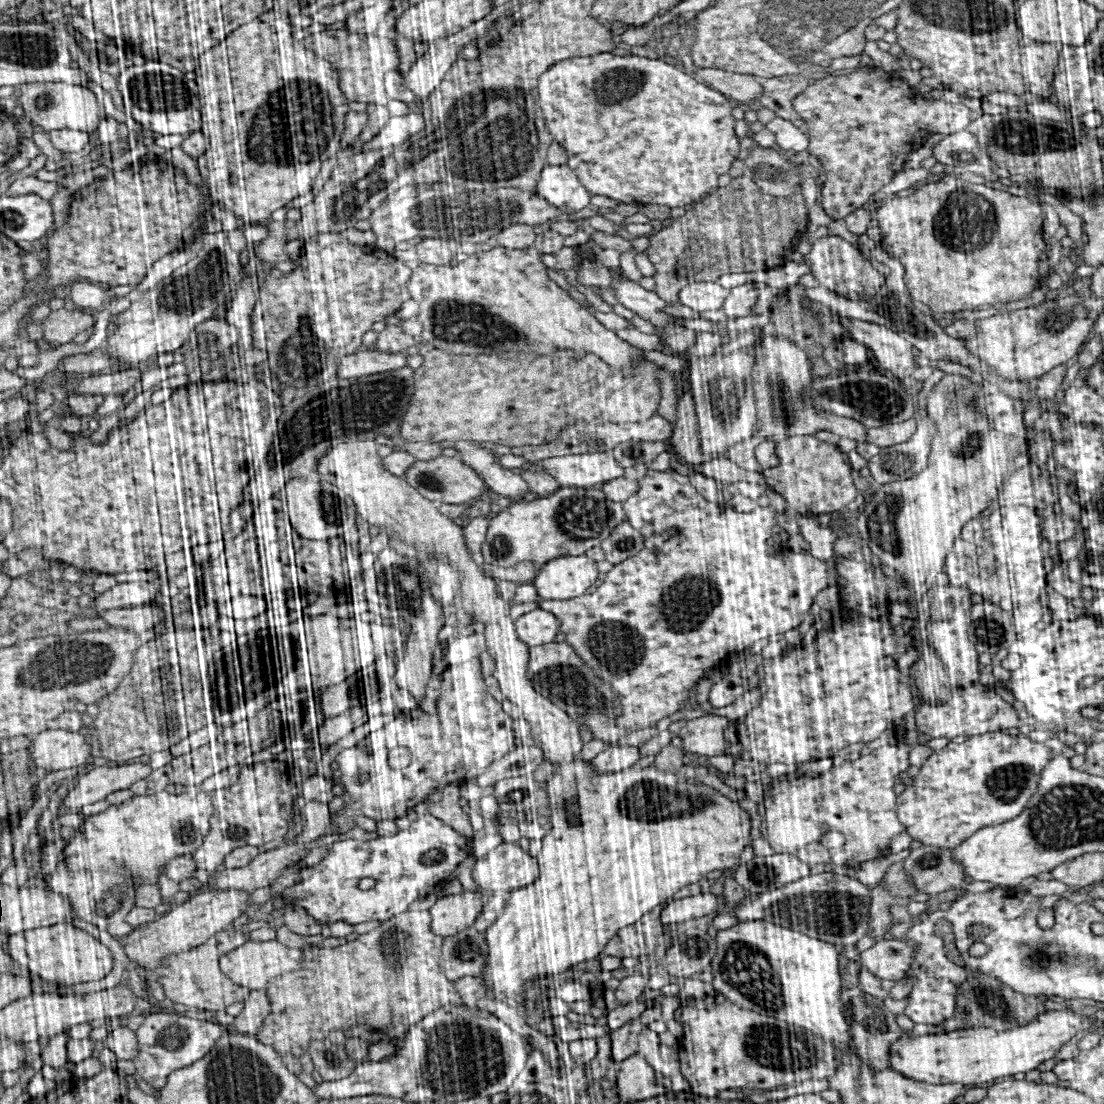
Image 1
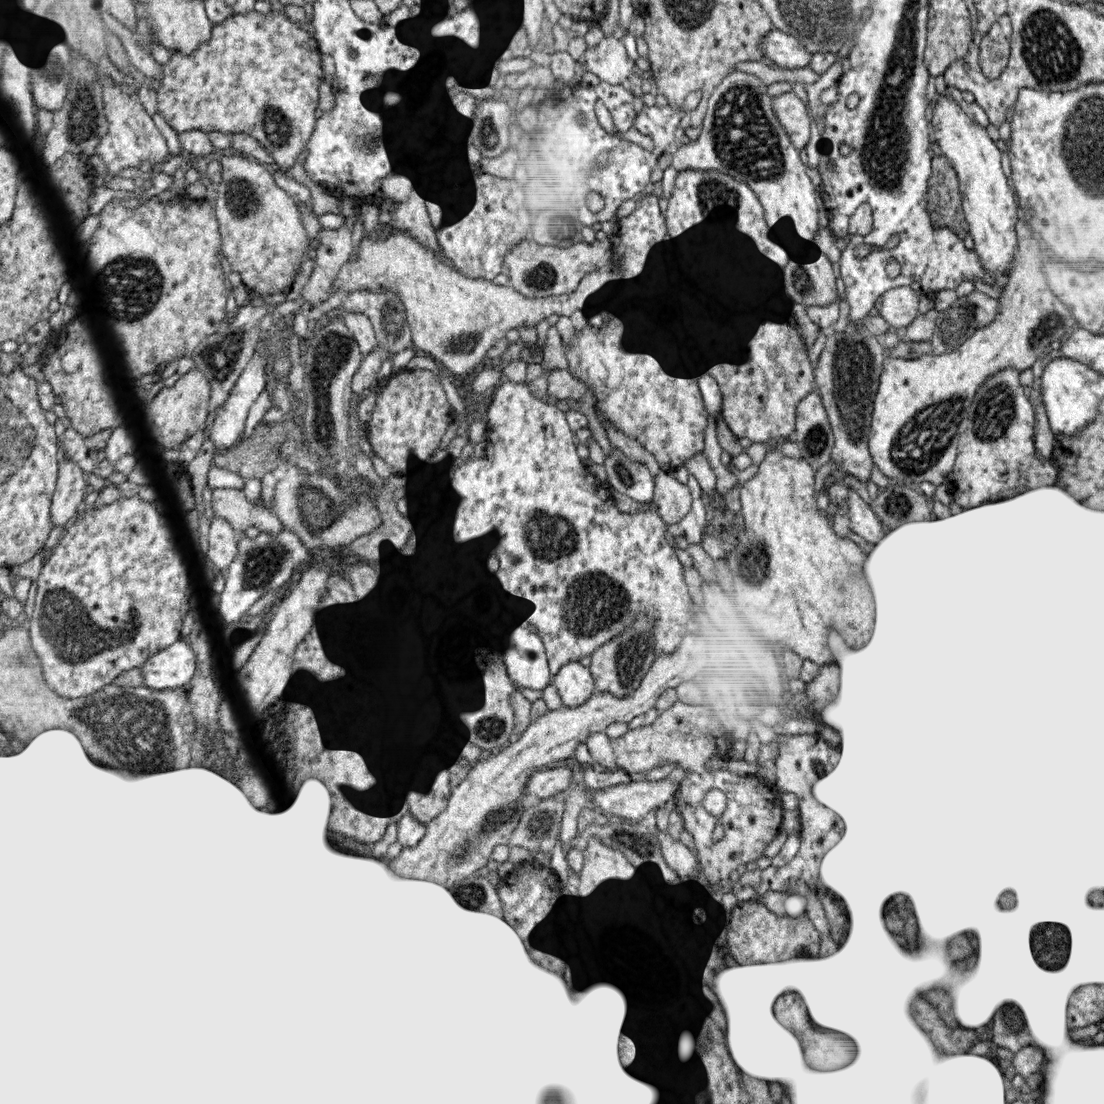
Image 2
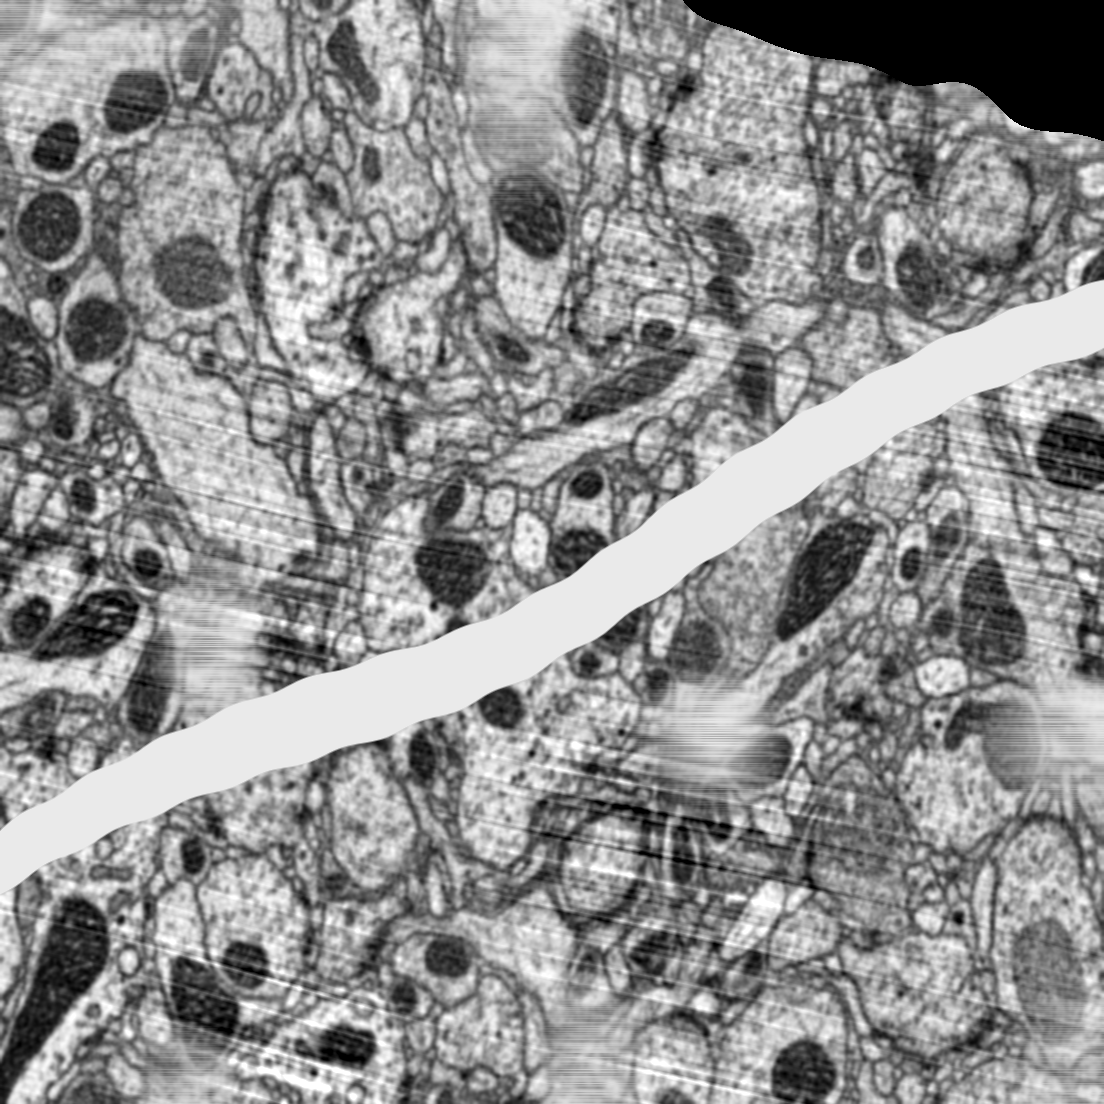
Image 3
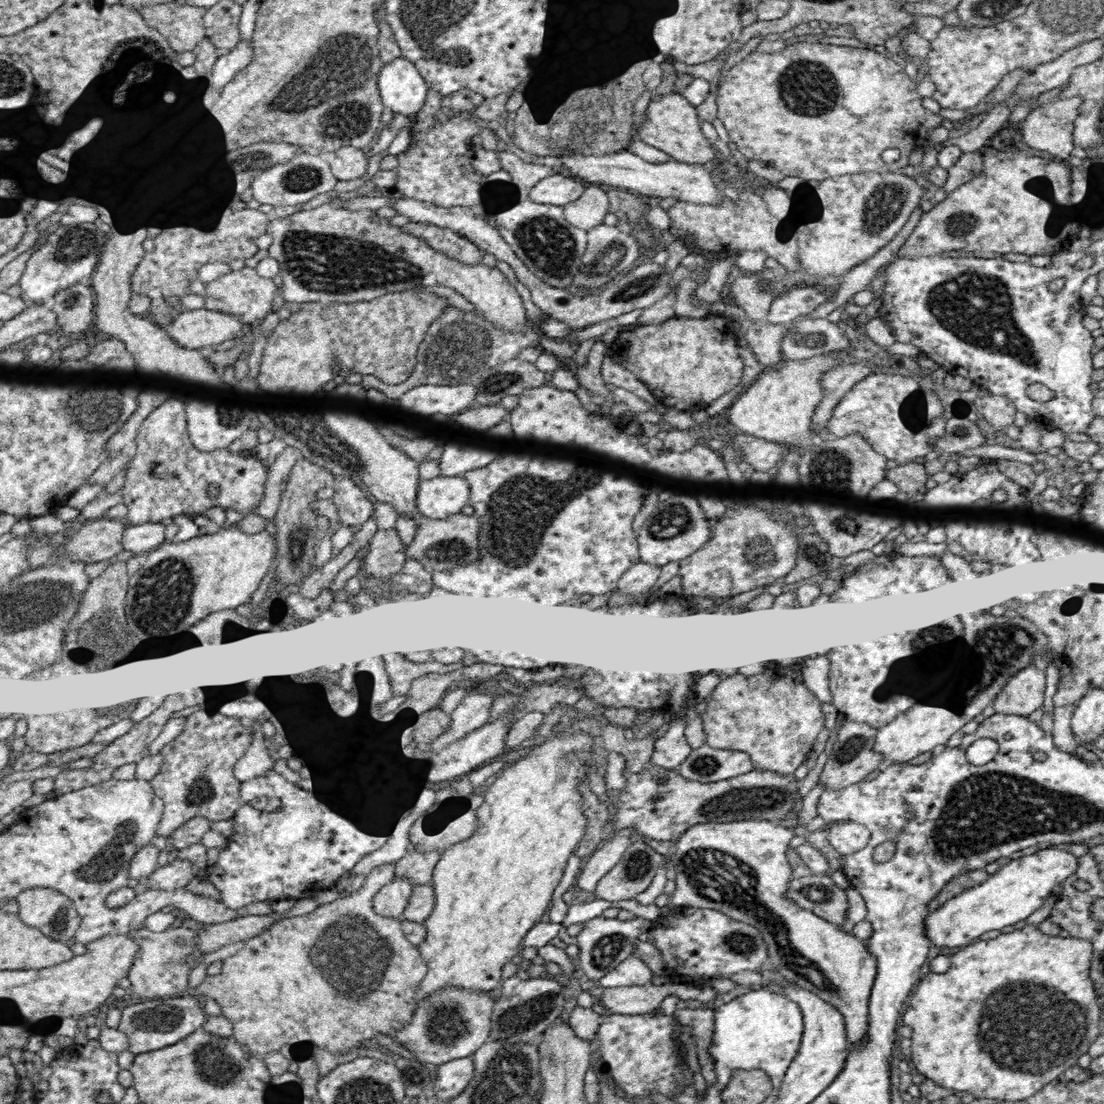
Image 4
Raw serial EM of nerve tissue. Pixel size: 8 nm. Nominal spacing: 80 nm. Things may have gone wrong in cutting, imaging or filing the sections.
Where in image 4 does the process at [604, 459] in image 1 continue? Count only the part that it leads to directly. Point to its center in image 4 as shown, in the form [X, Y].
[421, 402]

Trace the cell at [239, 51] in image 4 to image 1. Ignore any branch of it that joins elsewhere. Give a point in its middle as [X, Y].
[422, 78]

